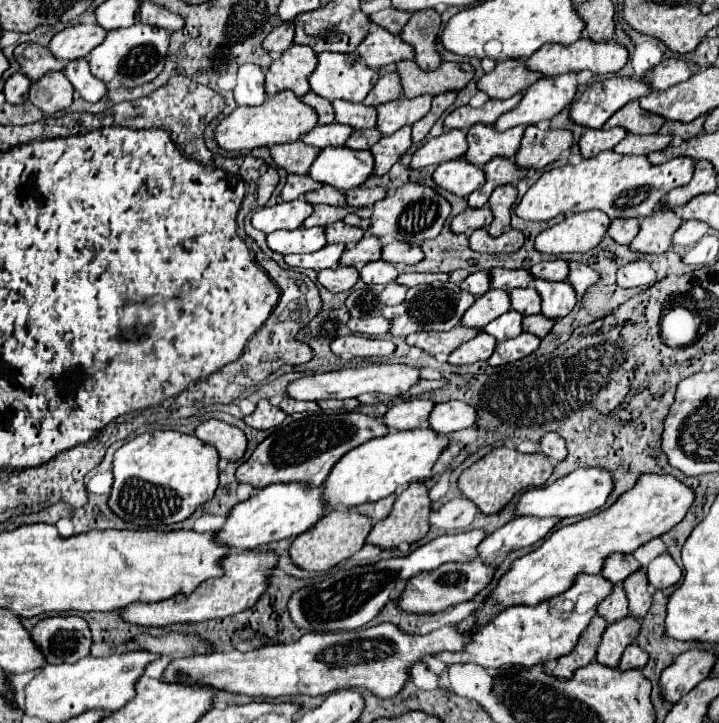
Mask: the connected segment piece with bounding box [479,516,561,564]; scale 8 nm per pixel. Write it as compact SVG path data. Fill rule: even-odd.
M519 516L505 524L503 528L495 530L489 534L481 546L479 546L479 556L487 564L495 564L495 558L523 548L523 546L533 546L535 542L543 540L559 522L561 518L535 518L535 516Z

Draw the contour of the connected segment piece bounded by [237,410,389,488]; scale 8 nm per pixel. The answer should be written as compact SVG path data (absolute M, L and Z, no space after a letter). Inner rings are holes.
M337 412L337 414L311 414L299 422L291 422L285 428L275 430L267 436L253 452L253 456L239 466L237 480L255 488L265 488L277 482L305 482L319 486L325 482L331 466L343 458L351 448L361 446L373 438L389 434L383 418L369 416L363 412Z

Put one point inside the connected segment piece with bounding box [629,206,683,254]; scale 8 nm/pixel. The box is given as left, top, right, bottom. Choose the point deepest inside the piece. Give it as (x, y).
(656, 232)

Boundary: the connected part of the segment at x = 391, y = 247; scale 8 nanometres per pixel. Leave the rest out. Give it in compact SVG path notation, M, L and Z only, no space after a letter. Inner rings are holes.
M391 242L383 246L383 256L385 262L391 264L417 264L423 260L423 252L419 246L409 246L405 242Z

